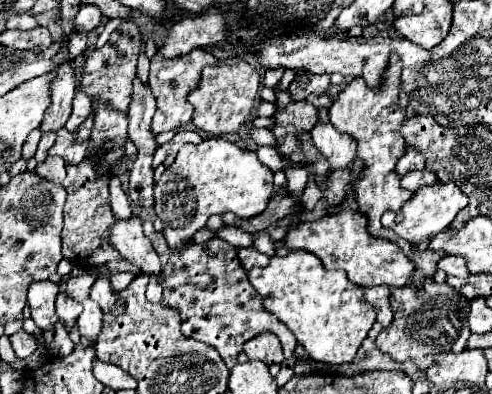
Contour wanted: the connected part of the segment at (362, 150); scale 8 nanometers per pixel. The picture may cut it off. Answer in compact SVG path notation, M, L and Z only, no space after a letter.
M393 54L385 72L385 80L379 92L371 90L363 78L353 78L345 90L339 94L339 98L333 102L333 106L329 108L329 120L331 124L339 130L339 132L347 132L351 138L355 138L357 142L357 158L363 162L363 168L359 172L357 178L353 178L353 194L355 194L355 202L359 206L359 212L367 214L367 232L373 238L383 238L383 240L391 240L395 242L403 252L407 252L407 256L411 258L411 262L415 262L415 272L411 274L411 282L409 286L415 286L417 290L423 290L423 282L427 280L427 276L435 274L435 264L439 258L446 256L444 252L435 252L433 250L419 251L413 248L413 244L409 244L407 240L401 240L399 236L395 236L391 230L381 226L381 214L387 210L399 212L399 208L411 200L411 192L401 188L401 176L395 172L395 162L403 156L405 152L405 140L401 136L401 126L405 120L405 110L395 108L397 106L397 96L401 92L399 88L399 74L401 74L401 62L399 58Z

